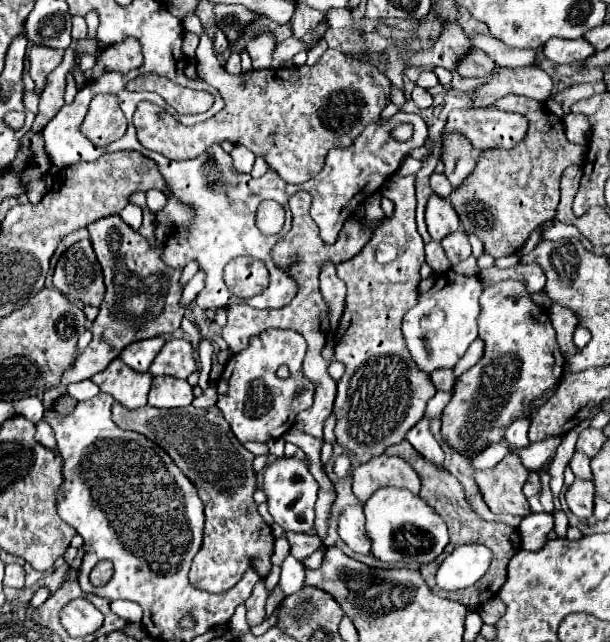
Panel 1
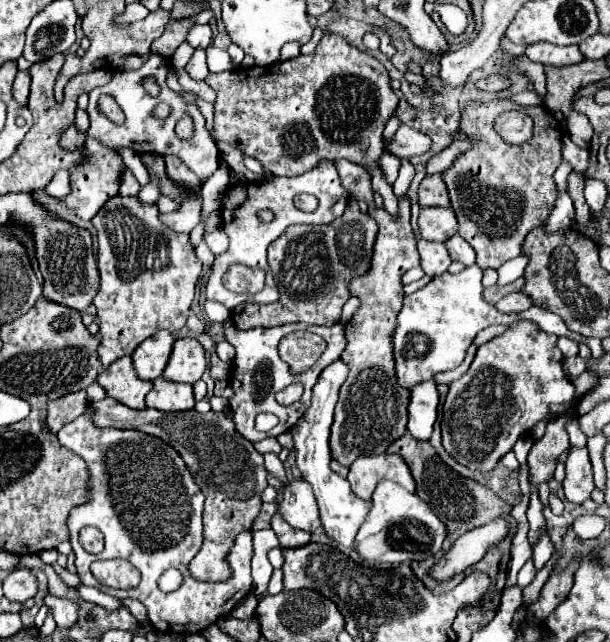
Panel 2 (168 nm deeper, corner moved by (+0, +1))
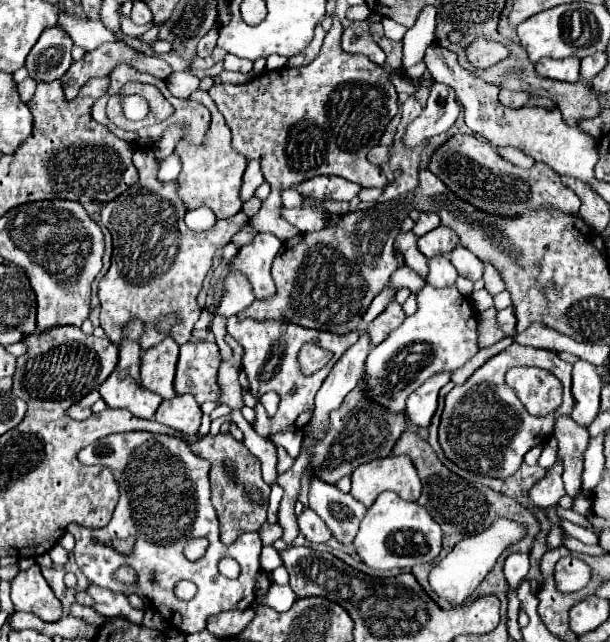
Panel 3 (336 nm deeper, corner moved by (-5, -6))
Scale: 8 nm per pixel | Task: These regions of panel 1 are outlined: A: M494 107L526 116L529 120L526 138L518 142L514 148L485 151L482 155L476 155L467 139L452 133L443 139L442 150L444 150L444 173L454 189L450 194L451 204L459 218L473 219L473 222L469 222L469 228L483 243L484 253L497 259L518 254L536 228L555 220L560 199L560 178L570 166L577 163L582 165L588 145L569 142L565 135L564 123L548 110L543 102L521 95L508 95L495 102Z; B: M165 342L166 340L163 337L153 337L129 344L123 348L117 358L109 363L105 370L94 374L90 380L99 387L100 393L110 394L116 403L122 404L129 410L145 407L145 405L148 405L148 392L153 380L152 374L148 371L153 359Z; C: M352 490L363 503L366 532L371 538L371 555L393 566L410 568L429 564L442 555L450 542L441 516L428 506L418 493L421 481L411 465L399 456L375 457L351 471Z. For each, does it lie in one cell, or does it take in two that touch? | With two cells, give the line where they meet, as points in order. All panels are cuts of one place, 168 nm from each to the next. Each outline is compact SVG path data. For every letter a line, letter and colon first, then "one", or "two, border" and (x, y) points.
A: two, border (478, 155), (469, 177), (461, 186), (454, 189)
B: two, border (118, 356), (124, 363), (135, 370), (147, 372)
C: two, border (417, 495), (407, 489), (385, 486), (379, 487), (363, 504)

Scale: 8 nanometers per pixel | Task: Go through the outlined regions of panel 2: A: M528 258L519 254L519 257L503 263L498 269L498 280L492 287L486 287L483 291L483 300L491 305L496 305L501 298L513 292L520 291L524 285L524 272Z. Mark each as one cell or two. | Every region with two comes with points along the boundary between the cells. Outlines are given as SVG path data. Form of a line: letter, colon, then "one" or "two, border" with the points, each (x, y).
A: two, border (523, 276), (516, 278), (509, 284), (502, 286), (496, 284)

